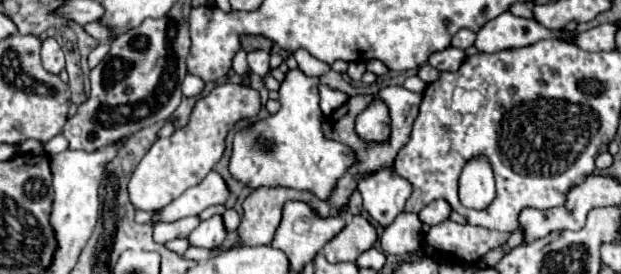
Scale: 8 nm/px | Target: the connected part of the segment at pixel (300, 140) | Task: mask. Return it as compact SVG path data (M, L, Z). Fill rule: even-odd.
M289 69L279 87L281 111L251 129L235 135L229 171L249 187L285 185L309 189L319 199L327 199L337 179L353 163L349 147L325 139L321 133L323 113L319 109L319 77L309 77L301 69Z

